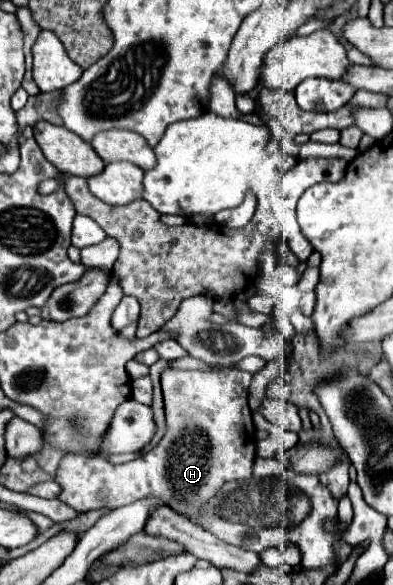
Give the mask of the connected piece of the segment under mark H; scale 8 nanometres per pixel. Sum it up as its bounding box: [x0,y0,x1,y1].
[55,367,257,525]

